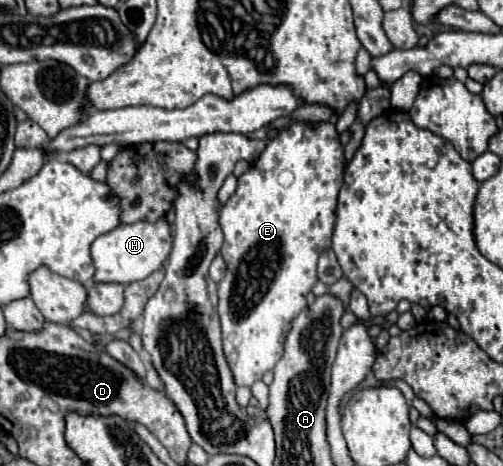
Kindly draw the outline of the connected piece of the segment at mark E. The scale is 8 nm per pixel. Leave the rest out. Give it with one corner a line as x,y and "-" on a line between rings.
290,123
288,127
284,127
280,131
280,135
276,139
272,139
268,143
268,147
264,149
264,153
250,165
250,171
244,173
240,179
238,179
238,187
236,187
236,193
228,199
228,203
222,207
220,211
220,227
224,231
224,245
222,245
222,257
226,261
226,275
224,279
218,283
218,313
220,313
220,321
222,321
222,343
224,343
224,355
226,355
226,361
232,369
232,375
234,375
234,383
238,387
252,387
256,381
262,379
262,375
266,371
270,371
280,355
284,353
284,339
286,339
286,333
290,331
292,327
292,319
306,307
306,295
310,293
312,285
318,281
316,277
316,261
320,257
320,253
324,249
330,247
330,237
332,237
332,231
334,231
334,211
336,211
336,199
338,199
338,191
342,187
342,175
344,175
344,149
340,145
340,137
334,129
334,125
330,123
316,123
316,129
310,129
306,123

